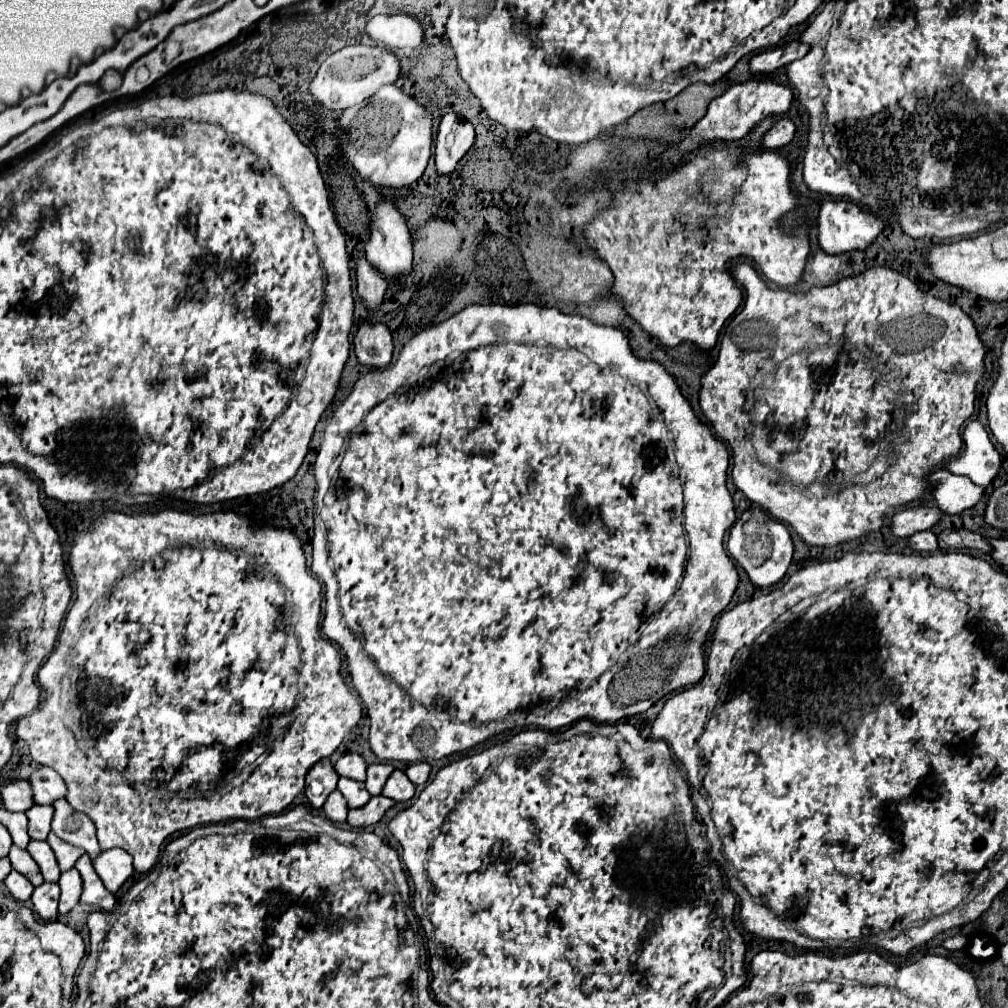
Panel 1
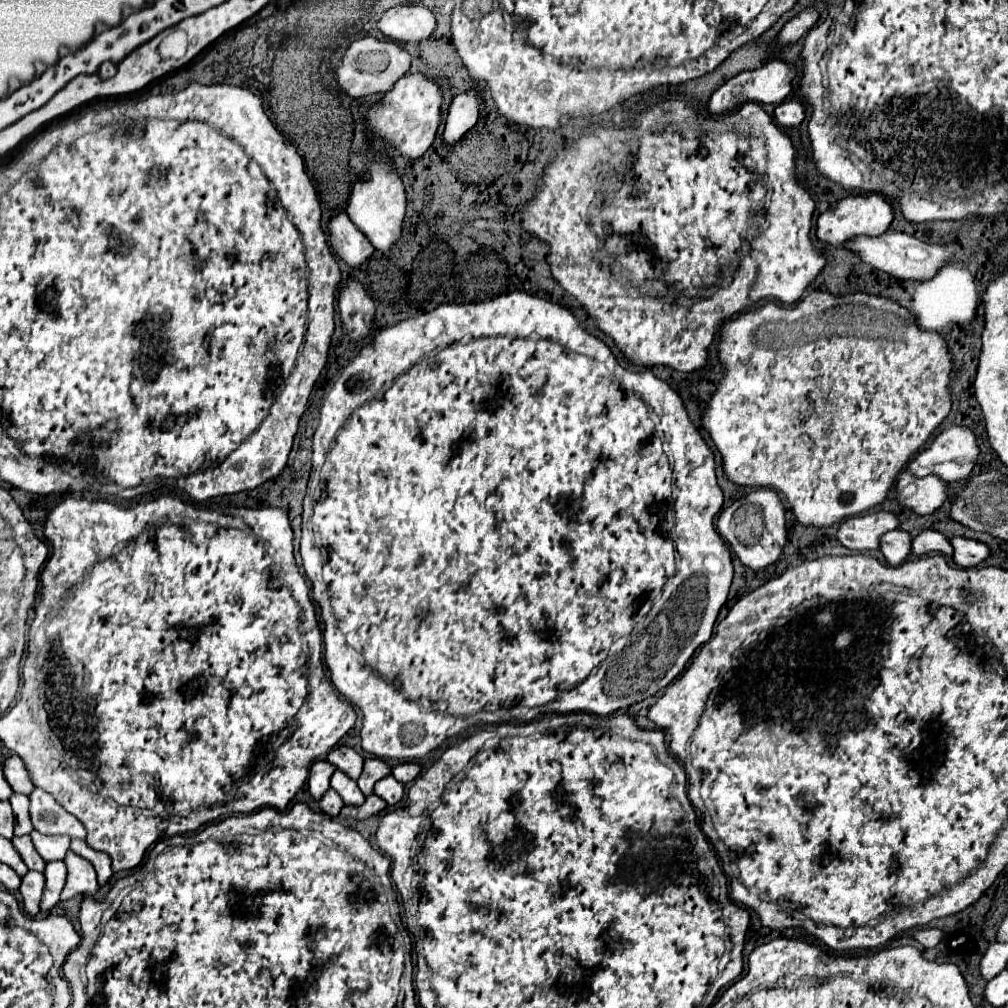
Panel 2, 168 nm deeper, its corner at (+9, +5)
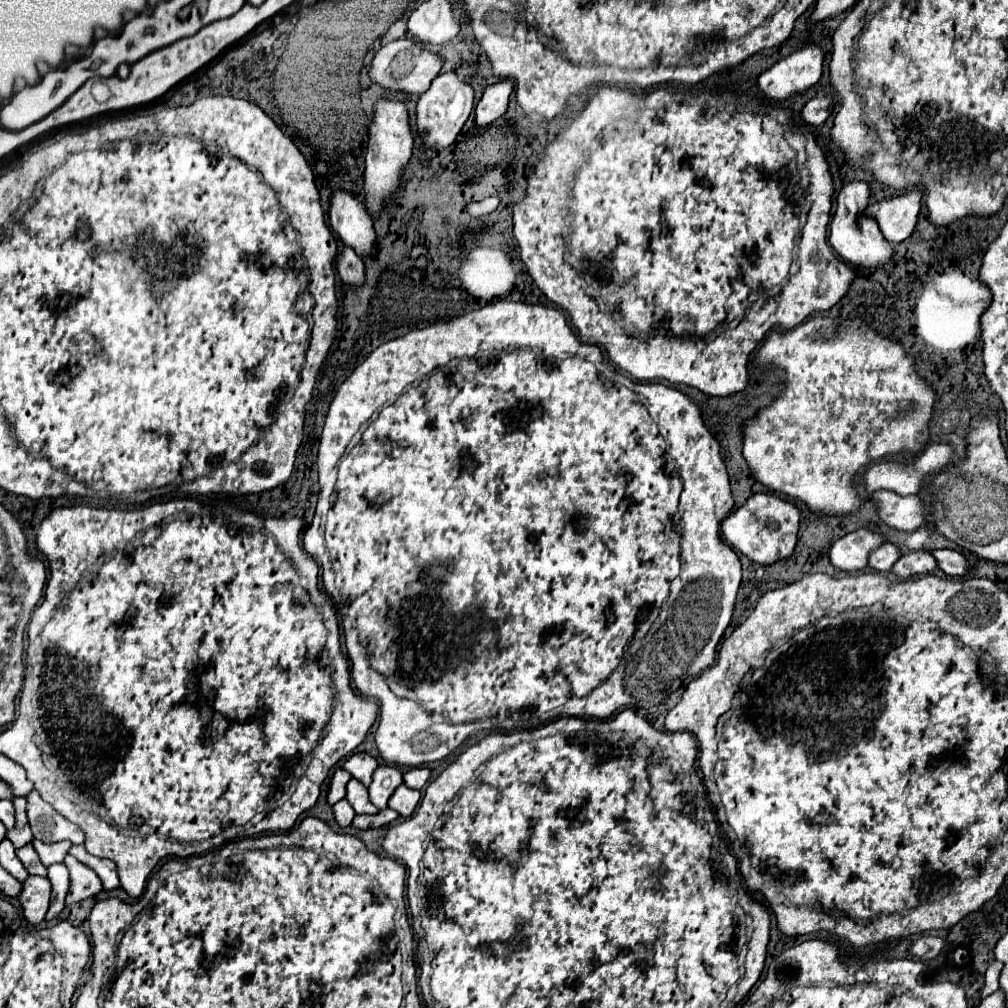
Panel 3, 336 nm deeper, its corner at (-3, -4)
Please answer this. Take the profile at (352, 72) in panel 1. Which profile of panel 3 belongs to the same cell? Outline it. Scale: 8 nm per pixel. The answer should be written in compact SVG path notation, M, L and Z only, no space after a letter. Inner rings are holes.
M399 39L387 43L375 53L373 63L369 67L369 79L387 91L403 91L419 95L427 91L429 83L437 77L439 69L441 69L441 59L437 55L433 55L431 51L427 51L425 47L421 47L411 39Z

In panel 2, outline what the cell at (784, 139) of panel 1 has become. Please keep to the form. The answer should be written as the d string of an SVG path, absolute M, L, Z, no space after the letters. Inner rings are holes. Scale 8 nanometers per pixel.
M785 100L775 110L775 120L783 128L799 126L803 122L803 118L805 118L805 108L799 100Z

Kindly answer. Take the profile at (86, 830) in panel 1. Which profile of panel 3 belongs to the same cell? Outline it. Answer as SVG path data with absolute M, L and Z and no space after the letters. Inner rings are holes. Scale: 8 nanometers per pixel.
M31 791L27 795L27 817L35 839L41 839L43 843L57 843L63 839L69 839L75 845L85 843L83 831L59 815L47 801L41 799L37 791Z

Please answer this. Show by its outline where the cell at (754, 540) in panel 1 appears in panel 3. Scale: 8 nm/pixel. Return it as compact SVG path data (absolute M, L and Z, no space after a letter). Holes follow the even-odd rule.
M755 493L747 499L745 505L737 507L733 513L729 513L723 519L721 533L723 533L723 539L733 549L737 549L751 561L755 561L759 565L773 565L773 563L793 555L793 549L797 543L799 519L801 519L799 509L793 503L783 501L777 495Z

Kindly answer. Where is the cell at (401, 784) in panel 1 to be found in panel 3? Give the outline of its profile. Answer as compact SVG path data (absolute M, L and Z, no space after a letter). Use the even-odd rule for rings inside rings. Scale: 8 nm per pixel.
M401 785L399 791L395 791L395 795L389 799L389 807L395 809L401 817L409 817L419 805L419 799L421 799L419 791L409 789L407 785Z

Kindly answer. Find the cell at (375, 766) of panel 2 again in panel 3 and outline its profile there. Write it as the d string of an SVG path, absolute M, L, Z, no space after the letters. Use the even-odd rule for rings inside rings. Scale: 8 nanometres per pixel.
M381 765L377 767L377 771L373 773L373 783L369 787L369 797L371 803L379 809L387 807L389 797L393 795L393 791L403 783L403 775L397 767L391 765Z

